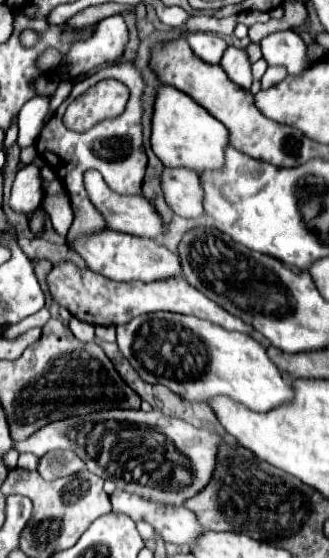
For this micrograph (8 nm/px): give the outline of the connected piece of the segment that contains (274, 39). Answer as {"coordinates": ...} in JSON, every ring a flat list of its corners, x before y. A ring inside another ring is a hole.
{"coordinates":[[292,30,274,32,262,42,262,56,270,66,284,66,290,76,300,76,312,64,306,42]]}

